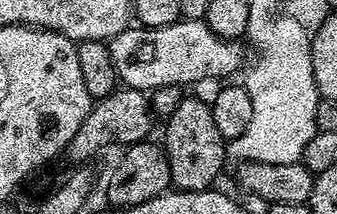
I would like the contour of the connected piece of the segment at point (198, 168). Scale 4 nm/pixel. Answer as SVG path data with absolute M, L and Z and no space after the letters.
M185 95L174 112L166 117L166 124L168 129L164 132L162 147L170 162L172 188L182 192L209 191L226 161L226 142L222 134L218 134L209 101Z

